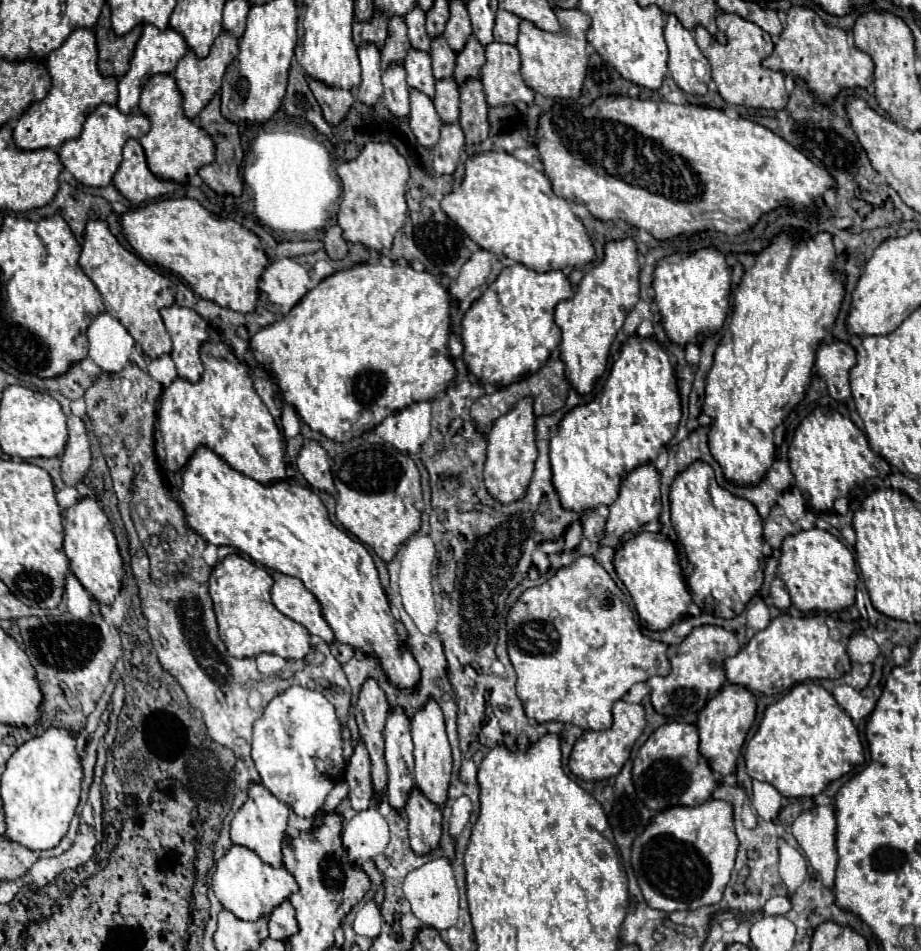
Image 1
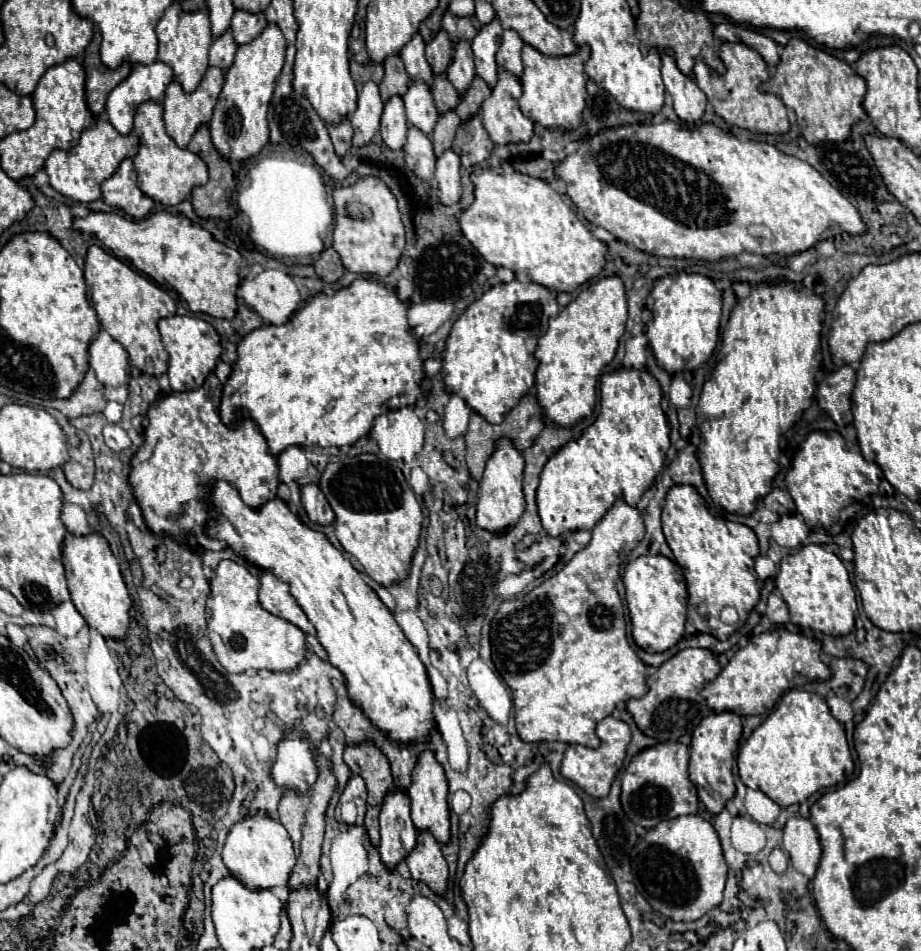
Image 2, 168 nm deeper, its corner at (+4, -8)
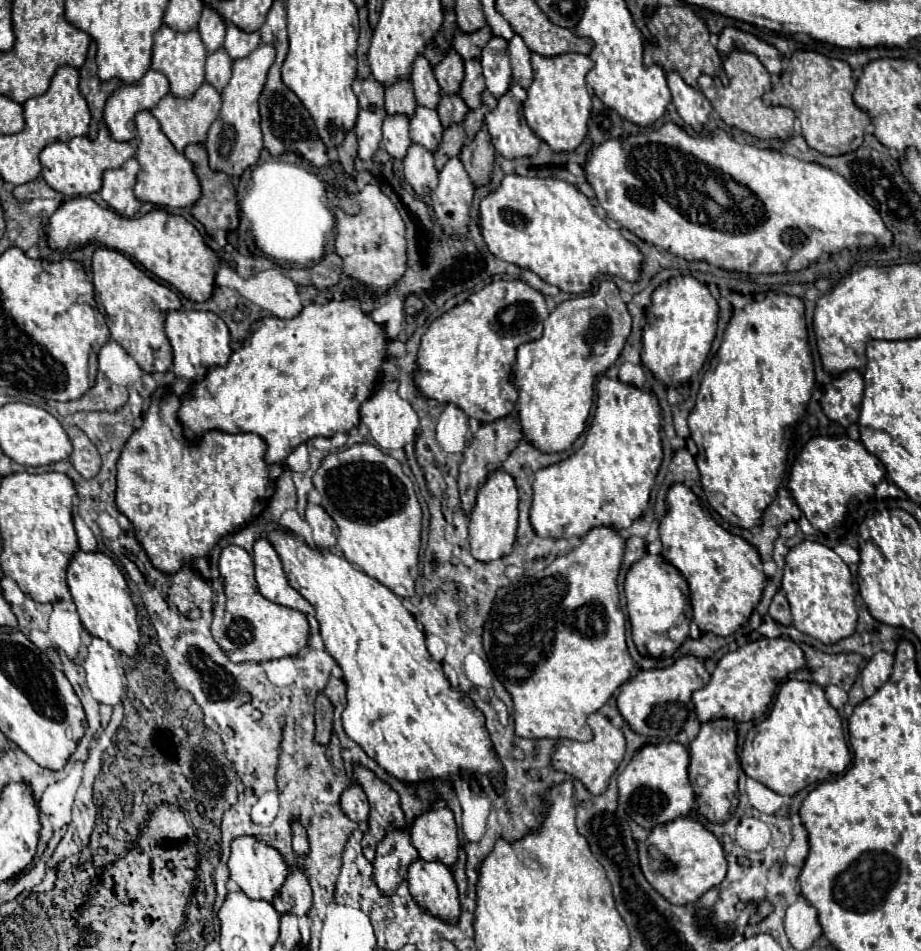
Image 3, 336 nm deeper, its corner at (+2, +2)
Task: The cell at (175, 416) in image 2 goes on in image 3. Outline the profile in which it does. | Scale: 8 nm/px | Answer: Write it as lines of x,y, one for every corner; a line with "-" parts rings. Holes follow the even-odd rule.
164,396
152,402
144,414
142,426
128,438
118,460
118,486
116,506
132,522
136,540
144,546
152,566
162,574
176,574
182,566
192,564
196,558
208,556
210,548
238,526
252,522
254,506
264,500
268,490
268,466
264,464
266,444
256,434
224,434
218,430
206,432
202,440
192,446
184,438
184,430
176,418
180,408
178,396
-
140,504
148,504
150,512
142,514

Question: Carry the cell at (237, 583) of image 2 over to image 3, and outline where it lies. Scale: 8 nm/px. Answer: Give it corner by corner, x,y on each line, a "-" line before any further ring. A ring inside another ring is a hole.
226,546
220,554
220,576
224,580
224,608
214,616
212,636
232,662
264,662
294,656
306,646
310,626
306,614
266,600
254,580
254,562
240,546

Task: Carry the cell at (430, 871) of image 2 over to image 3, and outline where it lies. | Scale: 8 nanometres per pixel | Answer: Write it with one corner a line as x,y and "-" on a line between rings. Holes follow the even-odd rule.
414,862
408,868
408,888
418,906
442,922
456,922
460,900
452,872
440,862

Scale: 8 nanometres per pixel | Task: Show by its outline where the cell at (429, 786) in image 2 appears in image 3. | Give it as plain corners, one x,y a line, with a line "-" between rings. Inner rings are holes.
440,800
432,812
426,812
410,826
410,842
424,862
442,862
448,870
458,860
458,828
454,814

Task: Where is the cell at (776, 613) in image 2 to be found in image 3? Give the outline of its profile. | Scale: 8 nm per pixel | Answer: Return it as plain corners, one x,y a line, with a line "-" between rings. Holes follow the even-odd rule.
782,590
776,592
776,596
772,598
772,604
770,604
770,616
776,624
782,624
782,626
790,626
792,624
792,614
790,614
790,606
788,606
788,600
784,596

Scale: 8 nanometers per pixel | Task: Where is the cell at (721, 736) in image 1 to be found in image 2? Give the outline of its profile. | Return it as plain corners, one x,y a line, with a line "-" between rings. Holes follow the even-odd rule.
712,712
702,720
702,724
698,724
698,728
694,728
690,744
690,780
696,784
700,800
712,814
718,814
724,808
726,800
736,792
732,780
732,764
740,736
742,718
734,712

